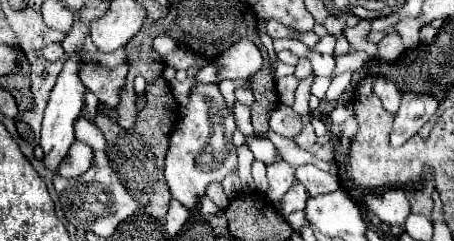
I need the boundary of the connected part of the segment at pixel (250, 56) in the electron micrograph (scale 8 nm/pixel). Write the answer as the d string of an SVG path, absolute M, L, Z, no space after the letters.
M242 39L230 46L222 56L216 58L216 64L222 66L222 72L216 82L220 80L236 80L236 78L250 78L254 72L262 68L262 54L259 48L250 40Z

